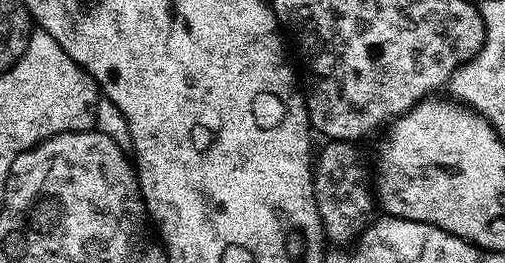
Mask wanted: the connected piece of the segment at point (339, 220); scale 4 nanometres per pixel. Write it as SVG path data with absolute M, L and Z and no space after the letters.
M330 141L322 152L317 152L312 163L314 196L322 229L334 245L350 245L362 234L376 211L376 196L372 190L372 171L366 168L362 155L350 141Z

